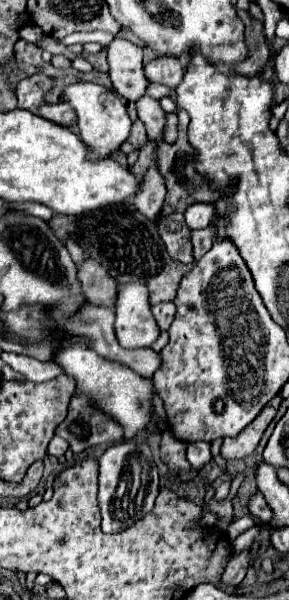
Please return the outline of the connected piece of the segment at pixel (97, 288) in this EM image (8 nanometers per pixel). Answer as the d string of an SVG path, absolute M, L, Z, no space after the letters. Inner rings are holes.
M86 258L82 266L78 266L78 276L82 280L84 296L102 308L114 308L118 296L118 284L112 276L92 258Z

